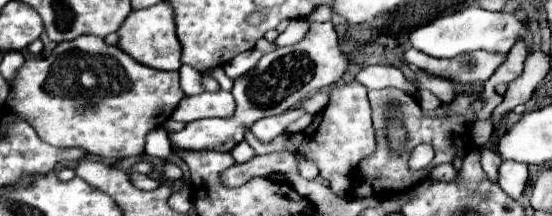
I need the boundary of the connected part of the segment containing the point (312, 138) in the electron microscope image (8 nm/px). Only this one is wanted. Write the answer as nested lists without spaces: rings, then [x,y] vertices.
[[[350,81],[344,85],[336,85],[330,89],[328,95],[328,105],[318,111],[312,119],[312,123],[300,131],[300,133],[282,133],[270,143],[260,143],[250,131],[246,131],[246,141],[250,147],[256,151],[256,155],[266,155],[266,153],[276,153],[276,151],[288,151],[292,153],[298,161],[308,159],[314,161],[320,177],[330,185],[330,189],[338,197],[346,197],[352,187],[352,173],[360,159],[368,157],[374,151],[374,129],[372,129],[372,119],[368,117],[368,99],[366,99],[366,87],[360,85],[358,81]]]

